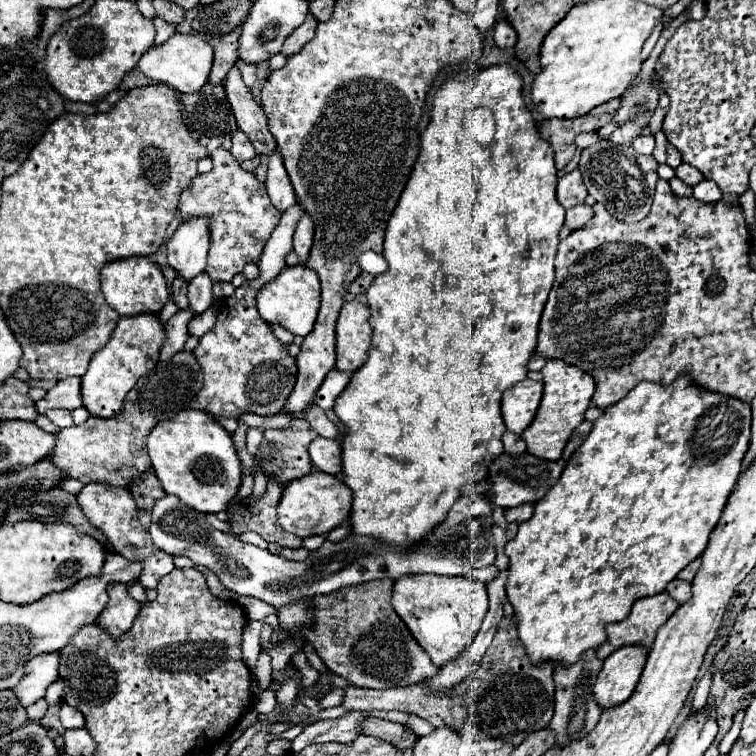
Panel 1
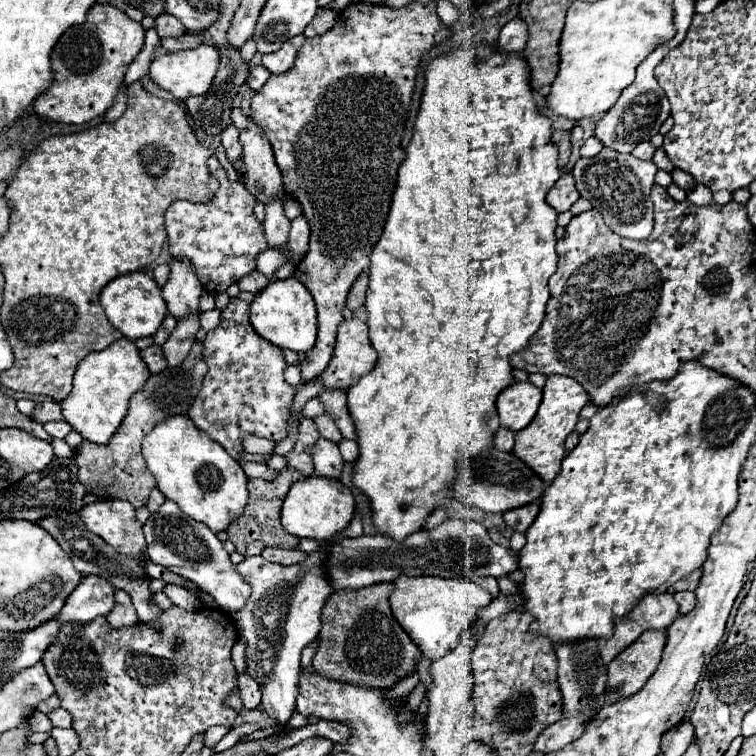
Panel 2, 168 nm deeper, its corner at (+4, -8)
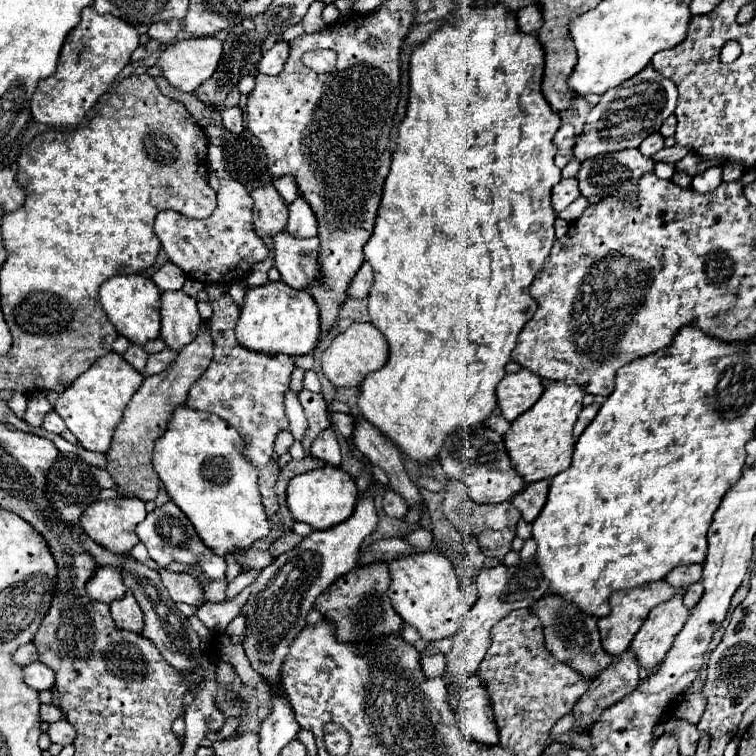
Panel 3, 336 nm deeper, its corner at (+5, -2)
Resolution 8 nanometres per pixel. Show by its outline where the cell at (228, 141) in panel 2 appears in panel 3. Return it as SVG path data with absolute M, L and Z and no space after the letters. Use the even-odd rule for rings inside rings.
M233 106L233 108L225 108L221 112L221 120L223 120L223 126L229 130L229 132L243 132L245 126L243 126L243 112L239 106Z

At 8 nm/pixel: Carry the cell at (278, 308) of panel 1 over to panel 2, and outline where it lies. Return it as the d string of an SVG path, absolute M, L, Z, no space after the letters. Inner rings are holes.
M296 278L270 282L250 304L250 324L258 336L278 348L308 352L316 342L316 304L308 288Z

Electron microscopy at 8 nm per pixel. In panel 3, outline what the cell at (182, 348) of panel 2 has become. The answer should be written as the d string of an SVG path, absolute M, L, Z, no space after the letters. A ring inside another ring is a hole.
M163 348L159 354L151 354L149 362L147 362L147 368L143 370L143 374L151 376L151 374L157 374L157 372L165 370L177 358L177 354L179 354L179 350L169 350L169 348Z

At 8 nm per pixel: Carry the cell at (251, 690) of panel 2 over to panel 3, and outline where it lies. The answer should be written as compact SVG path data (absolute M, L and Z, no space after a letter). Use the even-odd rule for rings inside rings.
M233 716L233 718L227 718L225 720L225 728L221 728L221 732L211 732L211 734L207 734L207 738L209 740L225 740L227 736L231 736L235 730L237 730L237 726L241 724L241 716Z

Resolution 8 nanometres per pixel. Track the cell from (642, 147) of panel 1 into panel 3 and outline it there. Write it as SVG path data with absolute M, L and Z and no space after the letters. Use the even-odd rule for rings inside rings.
M655 132L655 134L649 134L643 142L641 142L641 146L639 146L639 152L643 154L643 156L653 156L657 150L661 150L663 148L663 136L659 134L659 132Z

